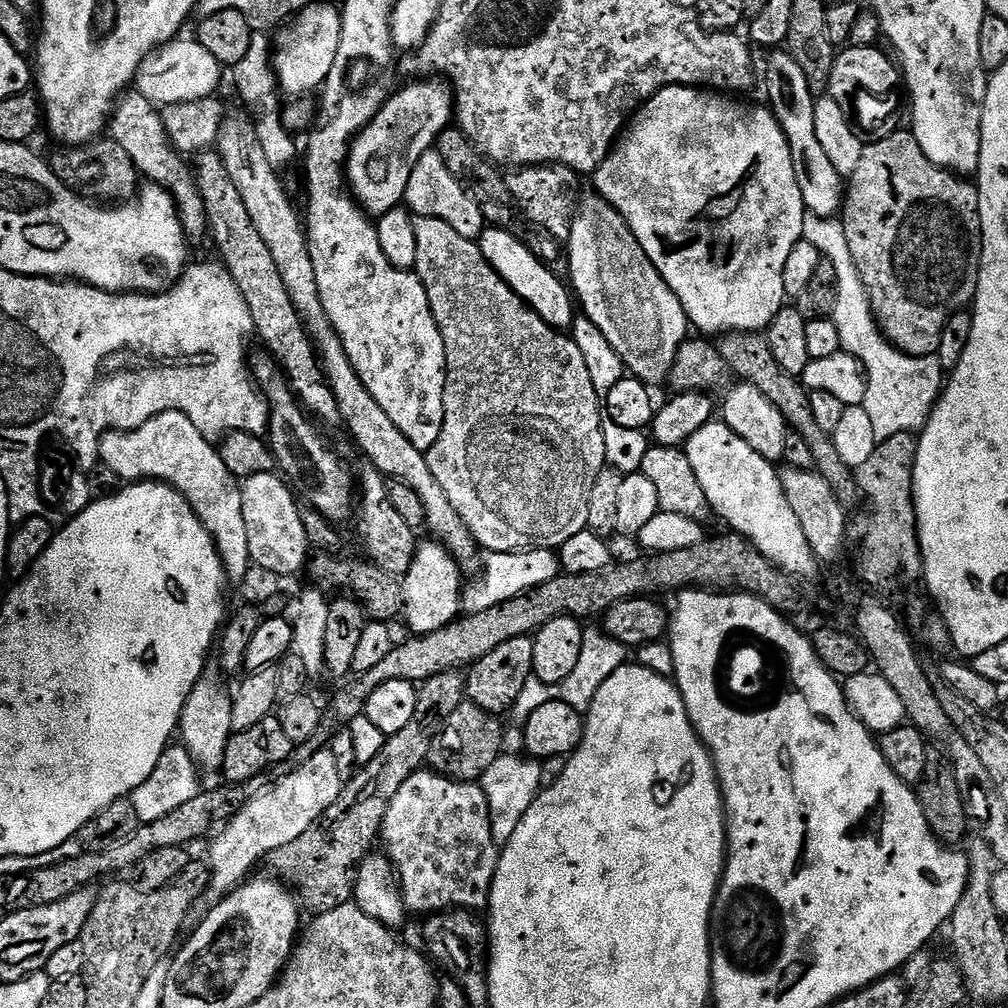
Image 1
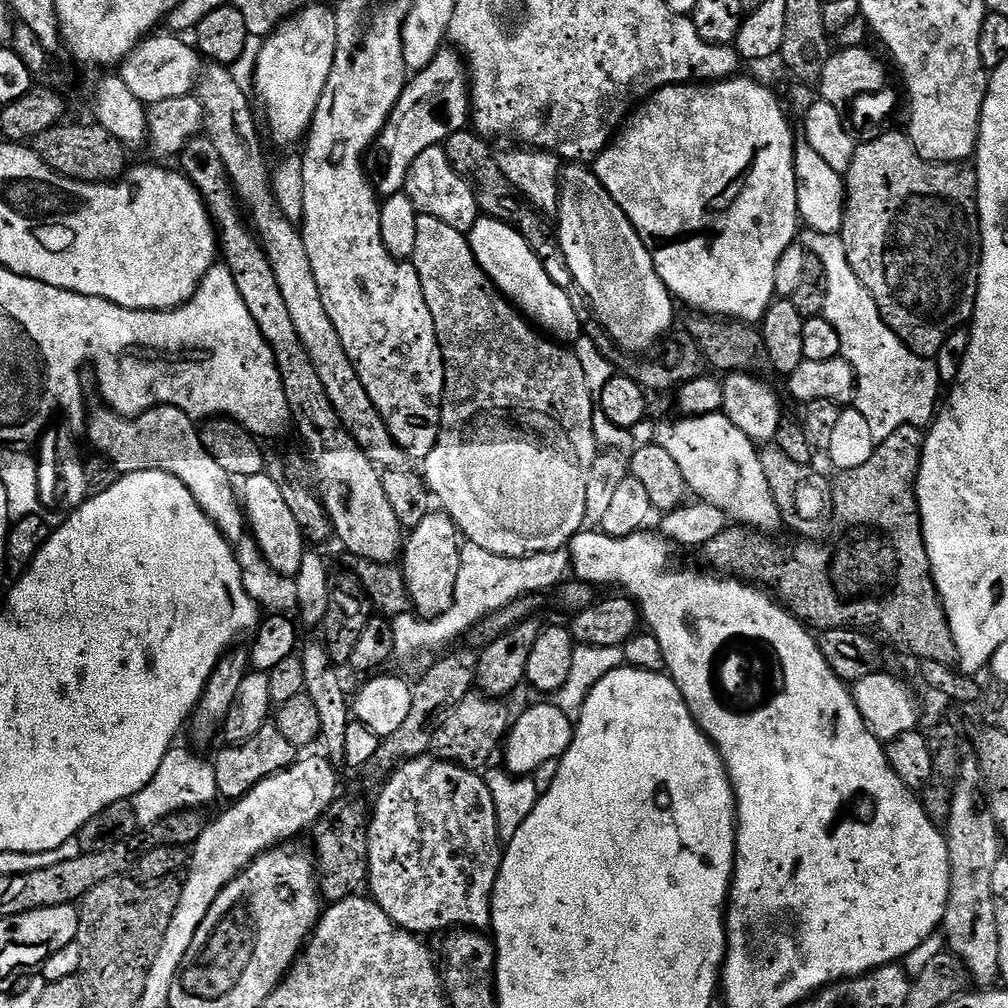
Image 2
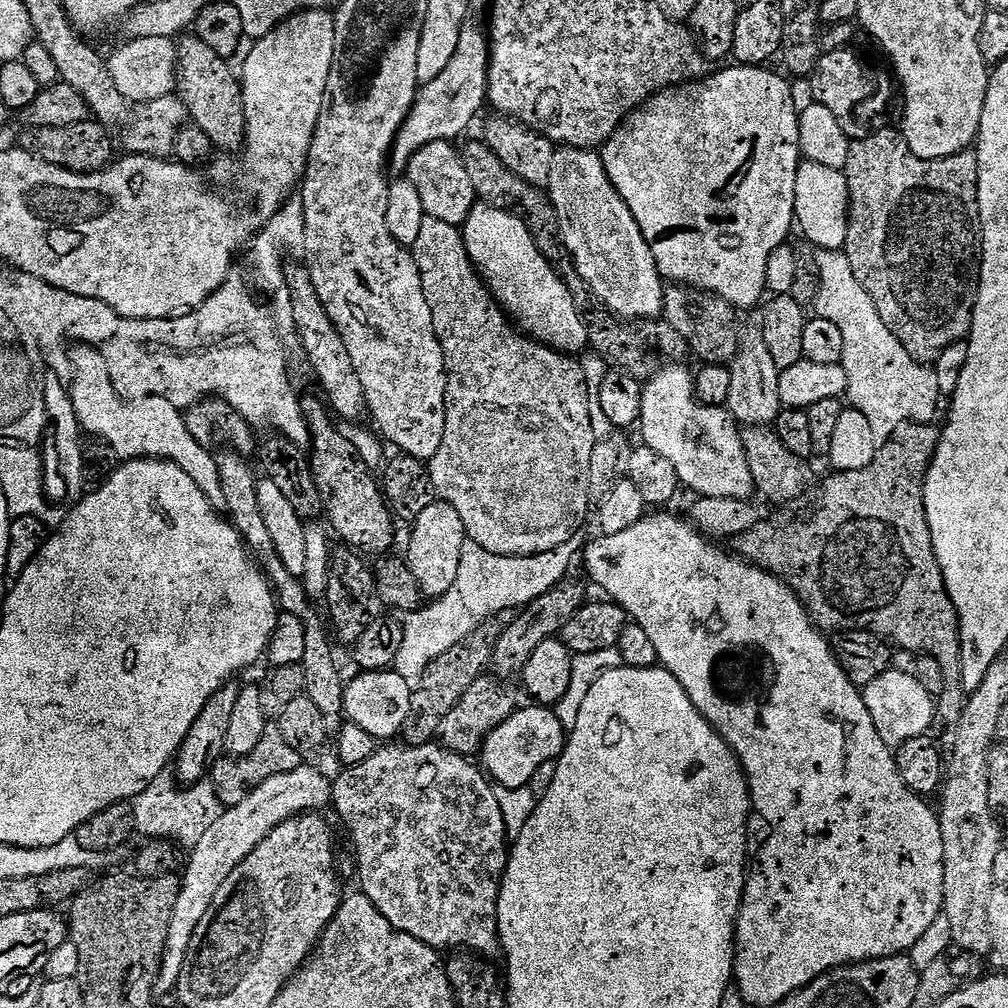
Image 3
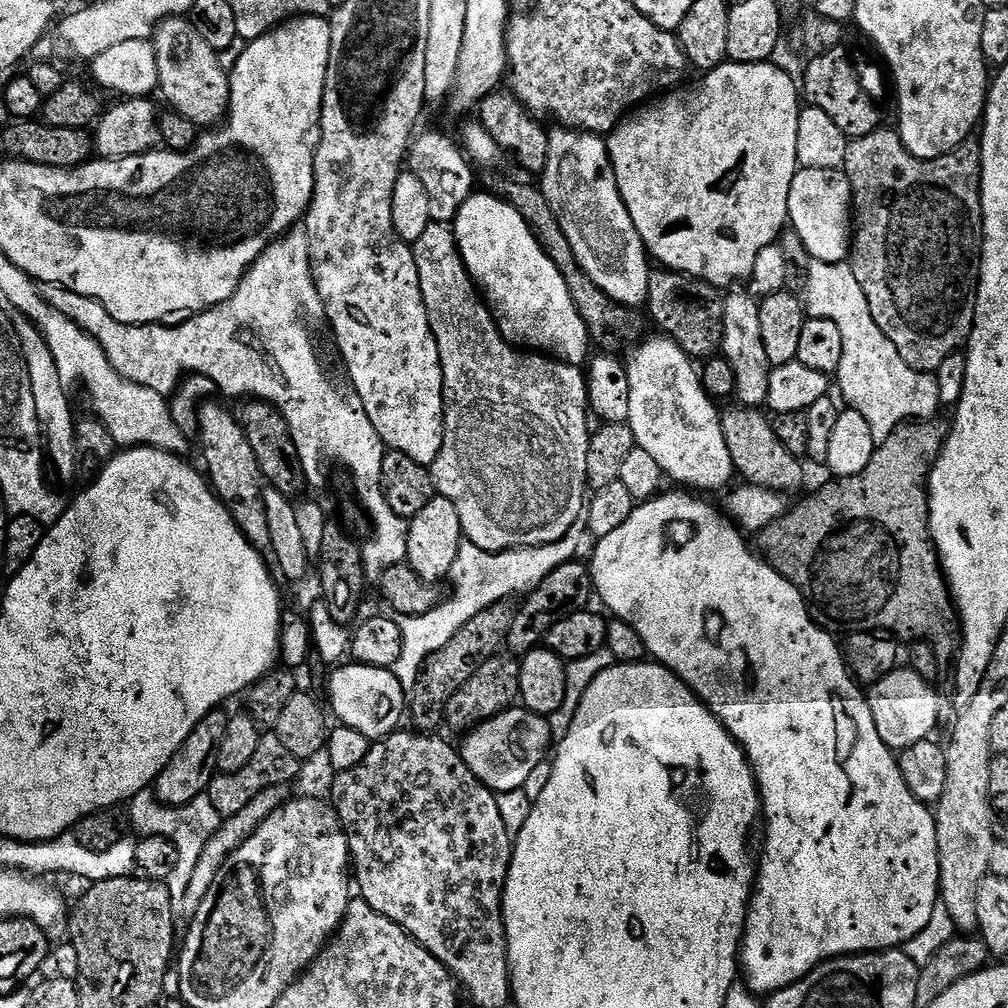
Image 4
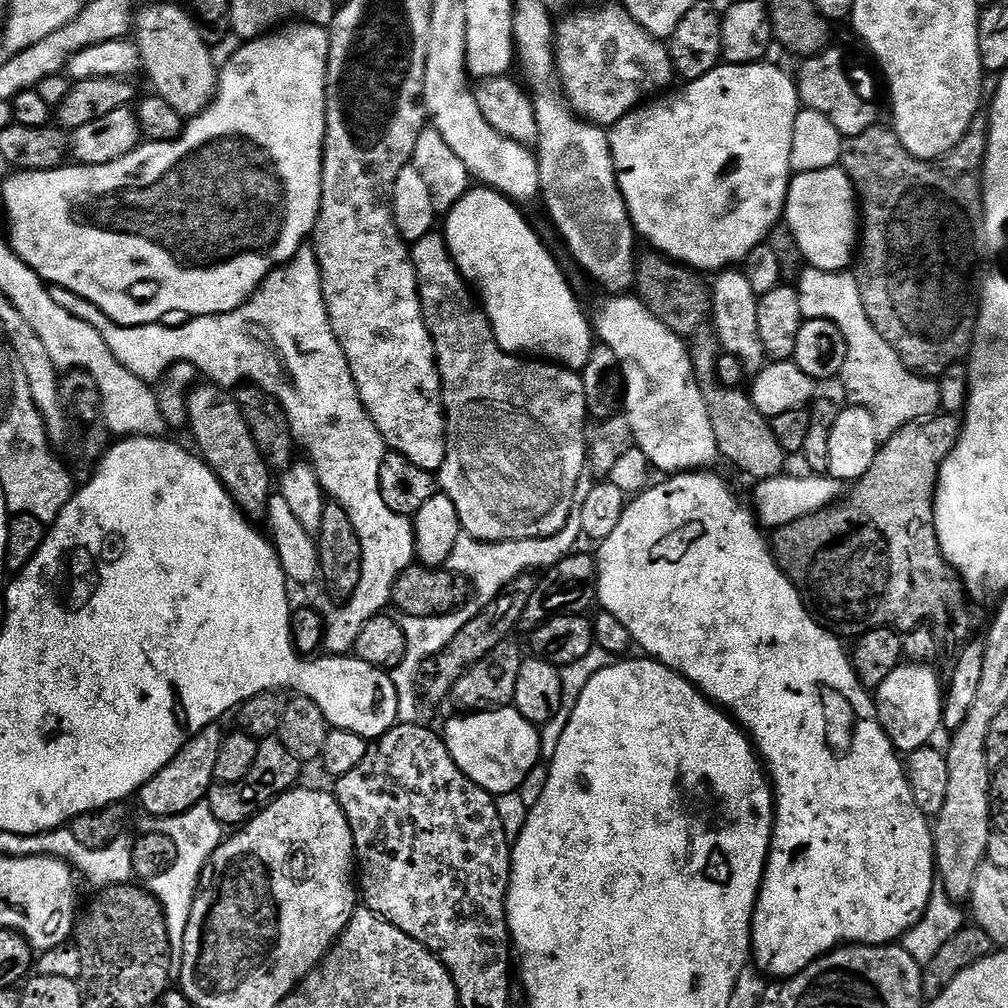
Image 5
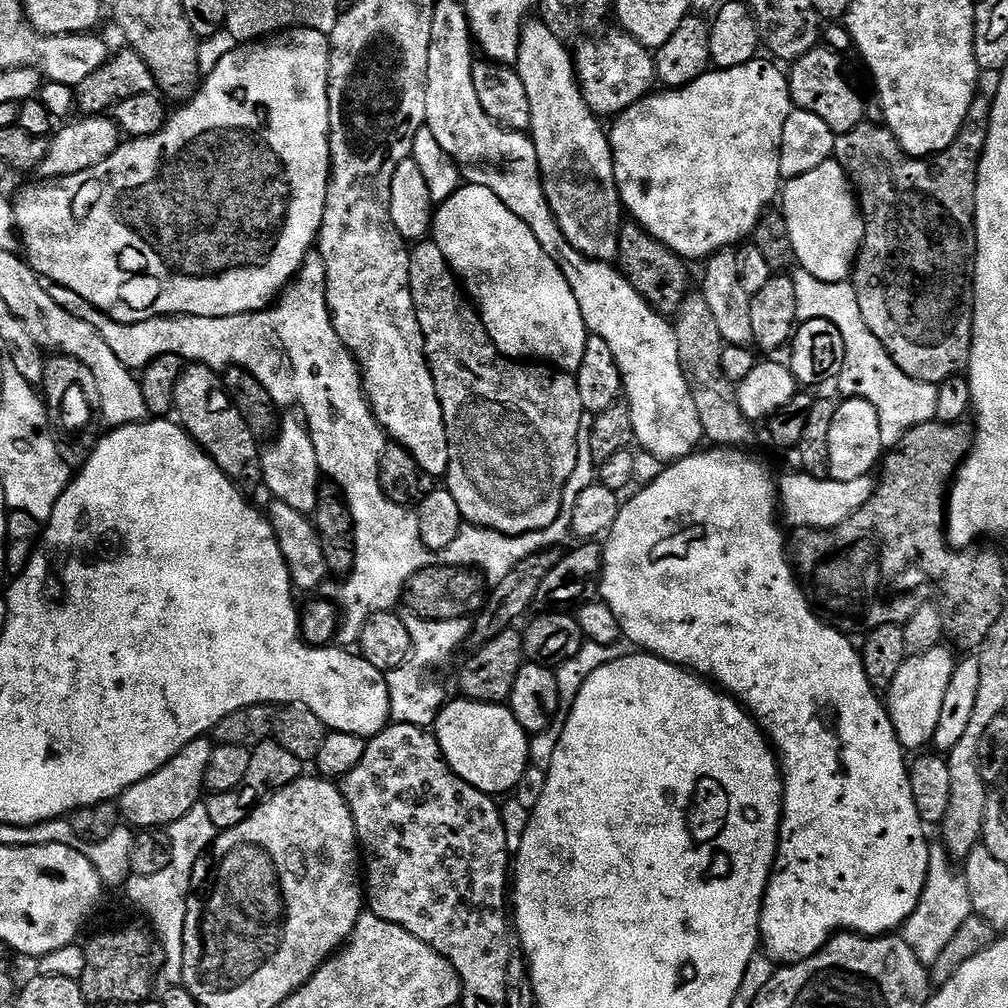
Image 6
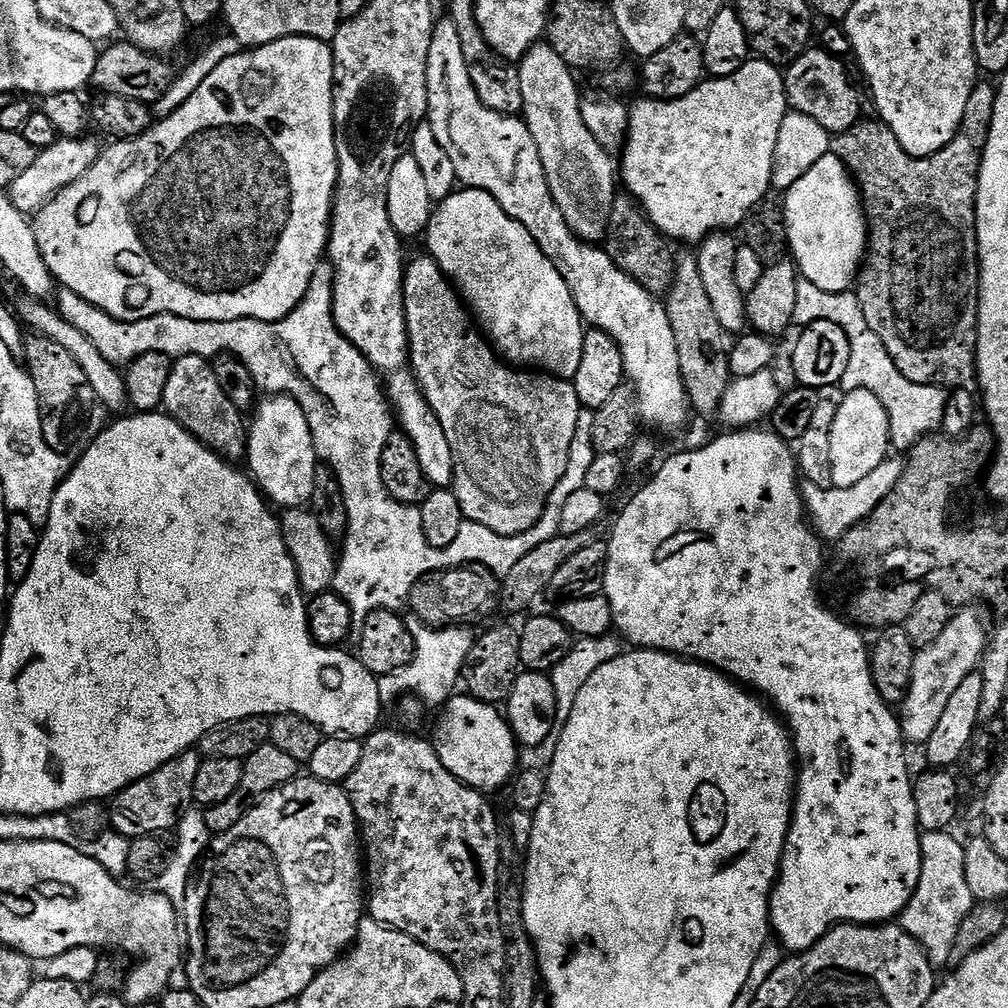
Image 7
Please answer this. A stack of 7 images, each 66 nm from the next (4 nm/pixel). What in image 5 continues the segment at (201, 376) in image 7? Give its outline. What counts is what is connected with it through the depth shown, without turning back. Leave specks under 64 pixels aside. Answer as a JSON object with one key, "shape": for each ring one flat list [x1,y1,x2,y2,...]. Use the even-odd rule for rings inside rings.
{"shape":[[200,382,188,393,186,403,188,406,187,427,192,428,192,436,196,439,194,448,200,459,210,466,210,470,220,479,222,486,247,520,267,521,268,500,274,495,274,472,262,458,262,454,250,434,250,426,246,426,246,418,242,418,242,410,238,410,235,395,229,394,219,384]]}

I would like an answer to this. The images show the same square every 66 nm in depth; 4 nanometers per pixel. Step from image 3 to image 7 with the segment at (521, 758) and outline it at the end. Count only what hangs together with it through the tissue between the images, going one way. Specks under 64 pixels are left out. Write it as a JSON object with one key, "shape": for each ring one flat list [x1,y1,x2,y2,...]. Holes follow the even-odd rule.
{"shape":[[456,694,443,705,436,724,434,743,442,766,477,792,493,794,507,785,518,772,518,741,505,713,497,705,484,704,467,694]]}

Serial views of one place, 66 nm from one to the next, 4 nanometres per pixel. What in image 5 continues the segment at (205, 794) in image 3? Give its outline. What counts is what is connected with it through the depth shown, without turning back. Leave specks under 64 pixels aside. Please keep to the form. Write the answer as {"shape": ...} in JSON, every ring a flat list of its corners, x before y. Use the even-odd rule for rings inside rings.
{"shape":[[206,802,199,803,182,815,171,817,144,816,140,822,139,831,142,834,160,833,166,835,175,844,176,856,174,866,160,874,156,879,146,882,148,891,163,906,164,916,167,922,168,941,171,950,168,957,171,960,169,979,179,981,182,970,182,958,184,957,185,934,189,926,190,911,193,910,193,902,202,884,202,872,209,865,213,853,217,851,224,840,224,826,218,822]]}

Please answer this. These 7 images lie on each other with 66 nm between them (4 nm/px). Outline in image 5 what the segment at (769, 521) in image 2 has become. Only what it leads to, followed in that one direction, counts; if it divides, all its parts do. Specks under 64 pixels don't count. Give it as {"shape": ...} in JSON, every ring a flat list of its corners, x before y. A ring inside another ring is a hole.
{"shape":[[612,294,607,297,609,300,601,306,596,312,596,320,594,316,594,332,598,337,599,343,610,346,610,350,614,350,615,356,620,363,620,369,624,375,624,391,626,393,622,404,626,409,626,415,630,426,633,428,633,438,635,447,642,450,642,454,646,454,649,465,653,469,661,468,664,474,675,474,678,472,694,472,697,470,708,470,713,467,712,464,718,460,720,451,716,445,714,438,714,426,710,426,710,414,706,410,706,402,704,401,704,391,700,388,700,383,693,376,692,360,689,356,689,345,678,335,671,332,662,322,658,322,658,318,654,318,654,314,650,314,650,310,640,299,632,294]]}

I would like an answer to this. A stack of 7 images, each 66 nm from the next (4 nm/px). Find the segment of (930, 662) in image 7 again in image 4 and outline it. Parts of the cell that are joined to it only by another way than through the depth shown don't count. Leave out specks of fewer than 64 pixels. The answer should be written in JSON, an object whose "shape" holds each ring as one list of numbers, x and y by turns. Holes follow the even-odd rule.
{"shape":[[900,666,867,689,870,714,874,714,874,726,878,726,878,738,882,738,888,748,899,750,914,746,914,742,922,742,933,735,940,720,940,700,936,697,937,689,932,687,911,668]]}

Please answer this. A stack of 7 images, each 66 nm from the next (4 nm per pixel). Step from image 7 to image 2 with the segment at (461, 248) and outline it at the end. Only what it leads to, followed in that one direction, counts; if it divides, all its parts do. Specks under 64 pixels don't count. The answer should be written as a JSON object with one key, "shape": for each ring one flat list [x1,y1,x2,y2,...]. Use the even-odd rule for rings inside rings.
{"shape":[[481,215,466,235,478,266,482,266,485,274,496,283,496,289,511,300,541,333,557,342,572,342,568,340,582,336,580,316,568,297,569,289,559,288,554,286,554,282,550,282,546,270,542,270,542,262,536,257,534,250,526,246,526,238,522,238,515,226,495,220,493,216]]}

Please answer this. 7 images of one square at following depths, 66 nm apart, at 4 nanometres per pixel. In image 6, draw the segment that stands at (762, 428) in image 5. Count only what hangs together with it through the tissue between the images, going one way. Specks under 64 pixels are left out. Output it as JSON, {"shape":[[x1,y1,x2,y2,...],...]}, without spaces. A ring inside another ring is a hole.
{"shape":[[691,293,684,299,683,305,677,312,674,327,679,346,679,362,686,382,692,391,694,406,698,409,698,422,702,422,704,440,712,446,722,448,747,449,748,444,756,440,753,421,747,420,738,406,736,397,737,385,722,374,722,350,724,339,719,333,718,322,711,313,710,306,706,303,701,293]]}

